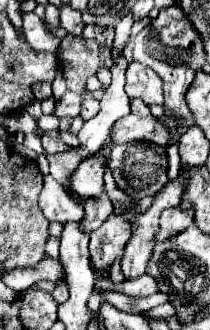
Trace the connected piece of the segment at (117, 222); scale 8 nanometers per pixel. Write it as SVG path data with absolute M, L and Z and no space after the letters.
M130 211L110 215L100 229L90 233L90 259L98 277L106 277L112 261L124 255L124 247L132 235L132 217L136 215Z

